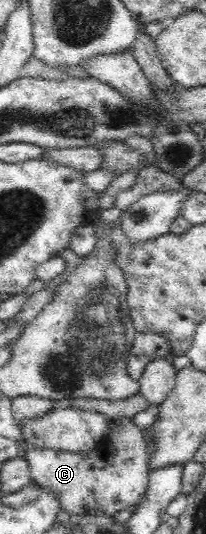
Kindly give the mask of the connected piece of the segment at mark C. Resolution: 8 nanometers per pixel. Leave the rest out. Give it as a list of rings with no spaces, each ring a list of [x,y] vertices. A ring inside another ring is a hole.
[[[133,423],[133,428],[119,428],[119,432],[109,434],[109,444],[95,447],[87,456],[30,448],[24,460],[29,464],[32,483],[55,495],[60,509],[70,516],[87,512],[114,516],[145,497],[151,472],[148,458],[143,431]]]

